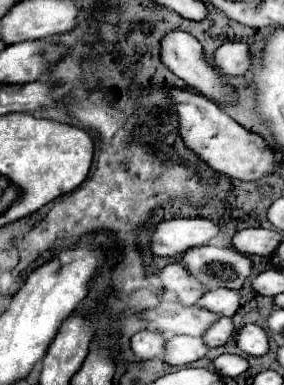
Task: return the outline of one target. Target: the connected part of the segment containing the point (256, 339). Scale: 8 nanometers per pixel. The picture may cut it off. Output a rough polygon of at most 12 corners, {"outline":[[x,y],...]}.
{"outline":[[256,324],[236,334],[236,346],[248,356],[268,352],[268,336]]}

